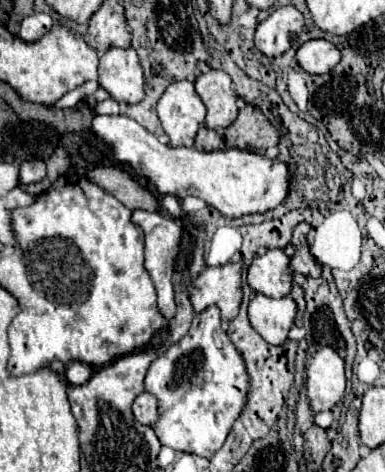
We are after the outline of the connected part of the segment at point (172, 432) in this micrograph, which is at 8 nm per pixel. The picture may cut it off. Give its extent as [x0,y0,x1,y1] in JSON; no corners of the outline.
[145,306,251,456]

